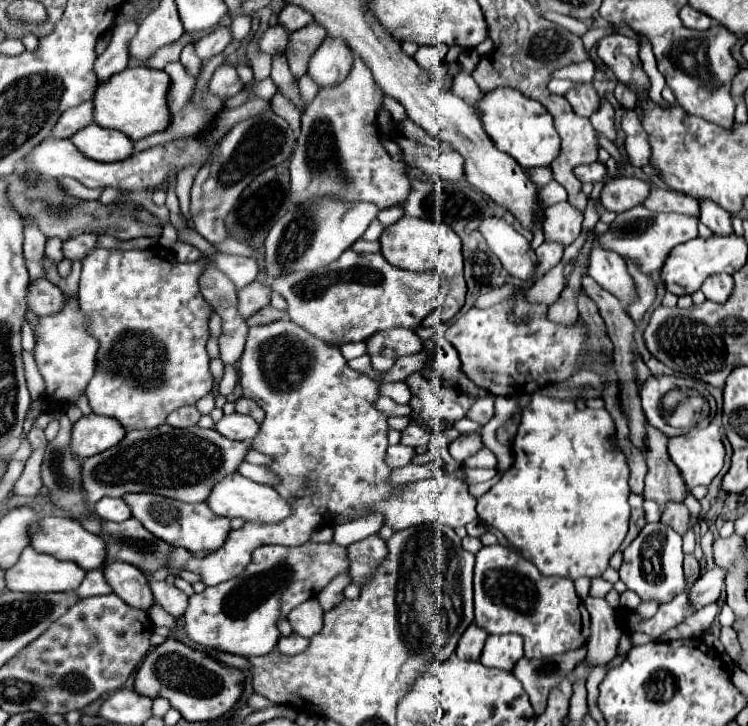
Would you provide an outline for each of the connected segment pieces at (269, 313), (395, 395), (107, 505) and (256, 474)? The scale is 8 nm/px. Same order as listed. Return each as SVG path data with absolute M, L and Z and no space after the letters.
M266 306L264 310L256 312L252 318L248 318L248 326L262 326L262 324L270 324L270 322L276 322L276 320L282 320L286 316L286 312L282 310L276 310L272 306Z
M392 382L392 384L380 384L380 396L388 396L398 404L408 404L410 402L410 388L408 384L402 382Z
M102 498L98 500L96 504L98 508L98 516L104 520L110 520L110 522L124 522L126 518L130 518L130 510L128 510L128 504L122 500L122 498Z
M242 462L242 466L238 468L238 472L258 484L266 484L266 486L274 486L278 482L278 478L266 470L264 466L254 466L254 464L248 464L248 462Z

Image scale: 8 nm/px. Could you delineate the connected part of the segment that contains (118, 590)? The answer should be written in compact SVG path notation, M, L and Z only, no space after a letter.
M112 562L104 566L104 574L114 594L118 594L128 606L136 606L138 610L148 612L154 604L154 596L150 592L146 576L132 564Z

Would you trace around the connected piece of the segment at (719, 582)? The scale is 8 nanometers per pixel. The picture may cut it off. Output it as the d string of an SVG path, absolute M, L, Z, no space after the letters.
M712 568L694 584L694 588L690 590L690 598L692 598L692 606L696 606L696 610L718 600L720 592L724 588L726 574L728 574L726 568Z

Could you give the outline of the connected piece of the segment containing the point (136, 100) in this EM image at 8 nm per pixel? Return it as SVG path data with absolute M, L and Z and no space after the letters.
M146 66L126 68L124 72L110 78L96 88L94 94L94 122L104 128L120 130L132 140L142 140L156 132L164 132L170 124L168 110L168 88L170 78L164 70L154 70Z

